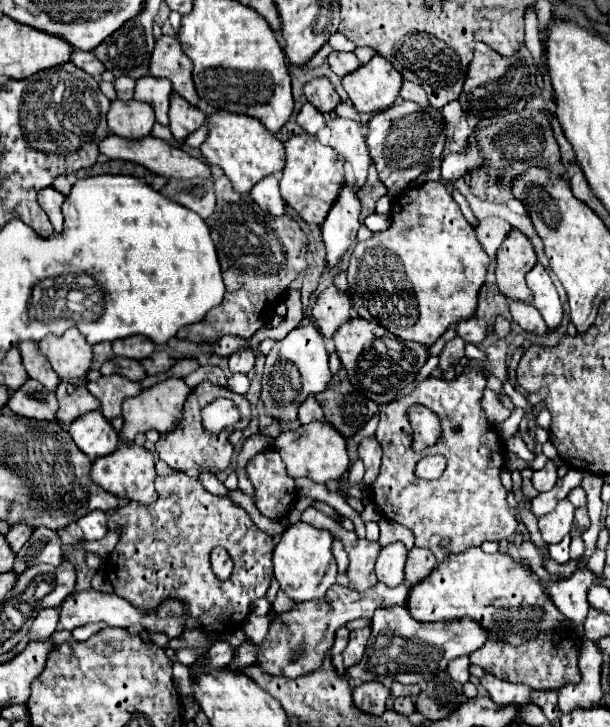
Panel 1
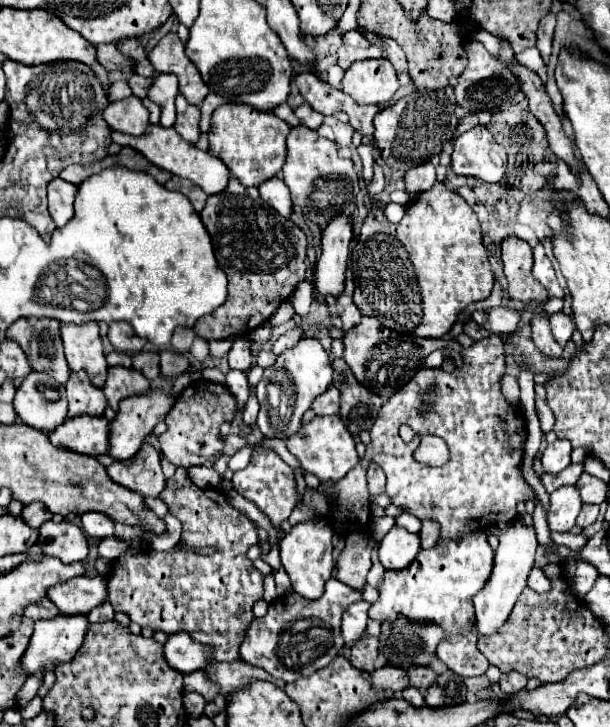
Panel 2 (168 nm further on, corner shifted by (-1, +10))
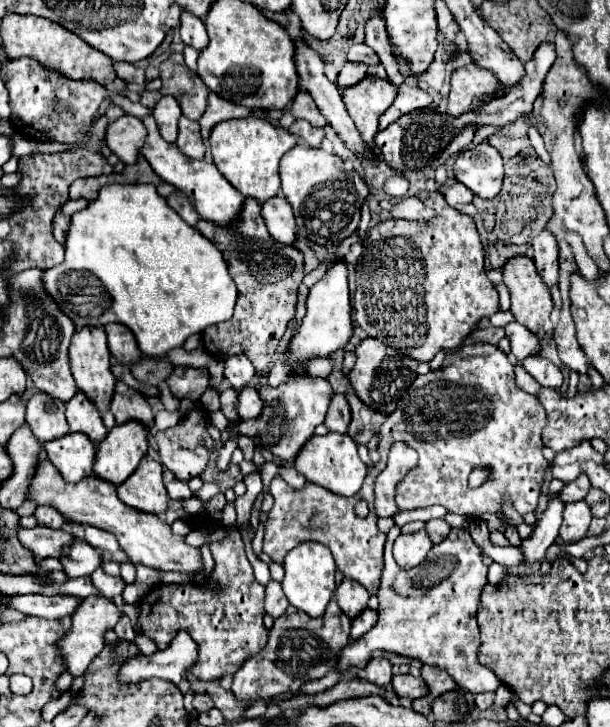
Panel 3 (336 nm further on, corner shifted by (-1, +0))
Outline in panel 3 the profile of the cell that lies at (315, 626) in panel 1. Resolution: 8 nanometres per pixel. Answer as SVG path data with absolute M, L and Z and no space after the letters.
M332 598L326 614L322 618L310 618L296 608L288 608L284 616L274 620L274 628L268 634L268 644L254 658L246 660L244 666L236 672L232 682L232 692L246 706L274 698L282 692L298 692L304 682L318 680L334 670L338 662L338 652L350 642L350 620L340 610Z

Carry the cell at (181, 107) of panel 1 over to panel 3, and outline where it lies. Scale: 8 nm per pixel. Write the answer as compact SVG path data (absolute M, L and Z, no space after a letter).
M186 116L180 118L180 130L178 130L176 146L188 158L194 158L194 160L202 160L204 158L206 148L204 148L204 142L200 138L200 126L198 126L198 122L188 120Z

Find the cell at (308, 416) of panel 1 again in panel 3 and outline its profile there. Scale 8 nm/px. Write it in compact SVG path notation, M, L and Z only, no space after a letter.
M334 394L324 424L332 432L342 432L344 434L348 430L348 424L350 424L350 406L348 406L348 400L346 400L344 394Z

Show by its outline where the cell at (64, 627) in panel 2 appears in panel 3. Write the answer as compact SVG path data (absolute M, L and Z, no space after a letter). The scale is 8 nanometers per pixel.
M90 596L86 600L82 600L80 608L72 616L72 628L58 642L60 652L64 656L64 662L68 664L68 672L70 674L80 676L80 674L86 672L86 668L90 666L90 660L94 660L94 656L98 652L102 652L102 648L104 648L104 634L116 626L120 616L122 616L122 610L114 604L112 598Z

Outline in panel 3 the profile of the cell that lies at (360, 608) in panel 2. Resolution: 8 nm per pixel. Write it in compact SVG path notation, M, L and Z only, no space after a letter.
M366 608L358 618L352 620L352 638L358 640L360 636L364 636L378 620L378 612L372 608Z

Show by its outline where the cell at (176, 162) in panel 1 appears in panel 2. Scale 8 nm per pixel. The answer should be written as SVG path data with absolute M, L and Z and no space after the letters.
M150 124L146 134L142 134L142 136L112 132L112 142L120 144L122 147L130 146L130 148L138 150L140 154L144 154L152 164L160 166L162 170L168 170L170 174L176 174L176 176L180 176L180 178L192 180L196 186L204 188L204 192L206 192L208 196L222 192L222 190L226 188L226 184L228 184L230 172L228 172L228 168L224 166L224 162L222 162L220 158L216 158L214 154L202 152L202 150L198 150L194 144L184 142L184 140L176 134L174 128L164 128L164 126L160 124Z

